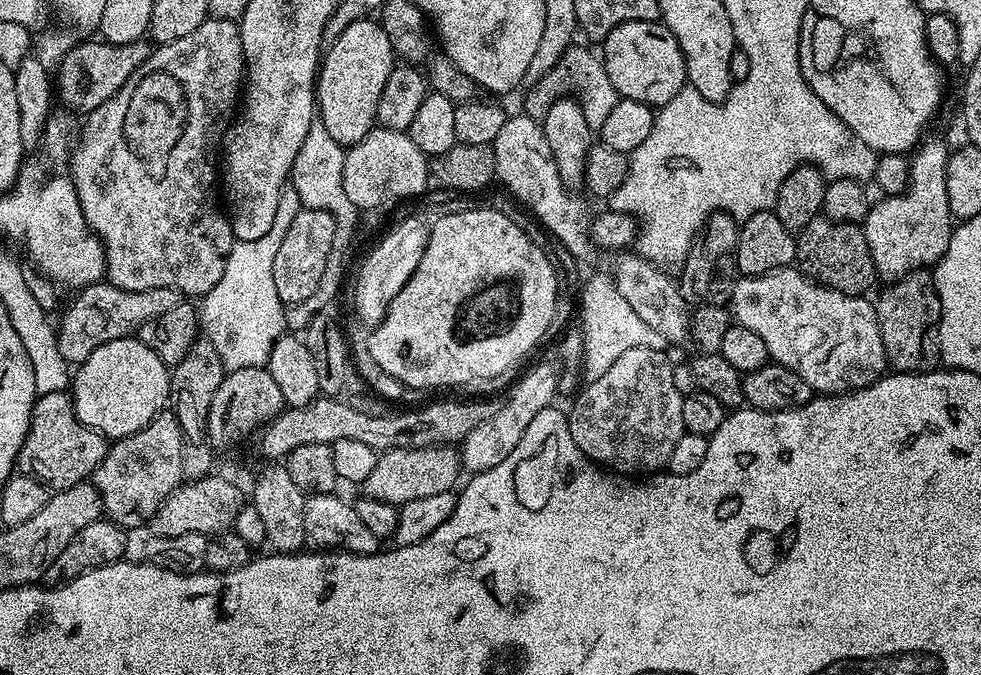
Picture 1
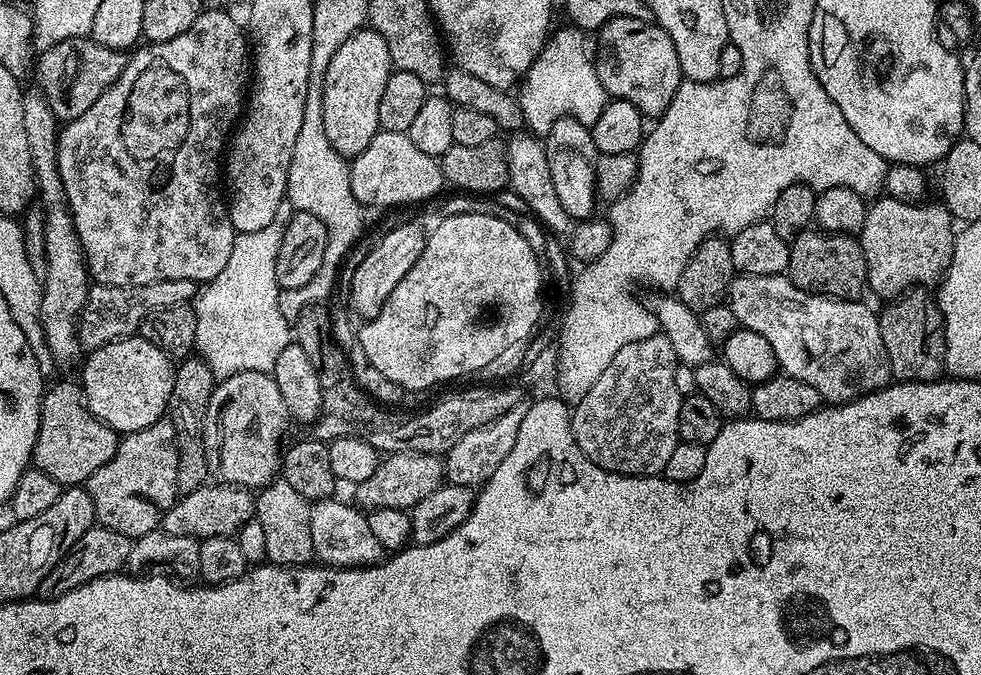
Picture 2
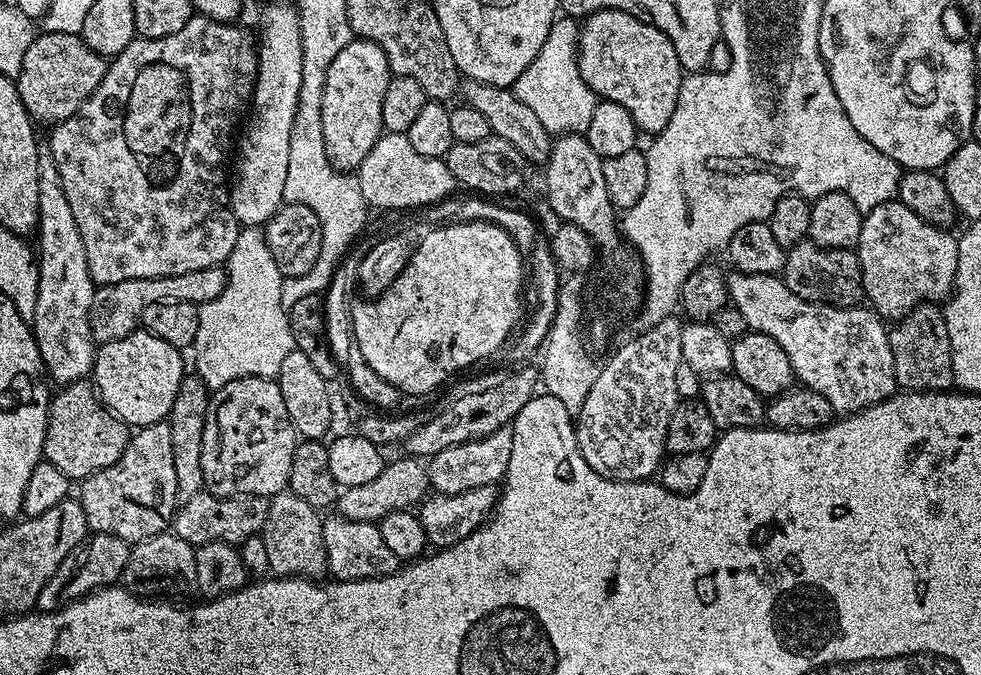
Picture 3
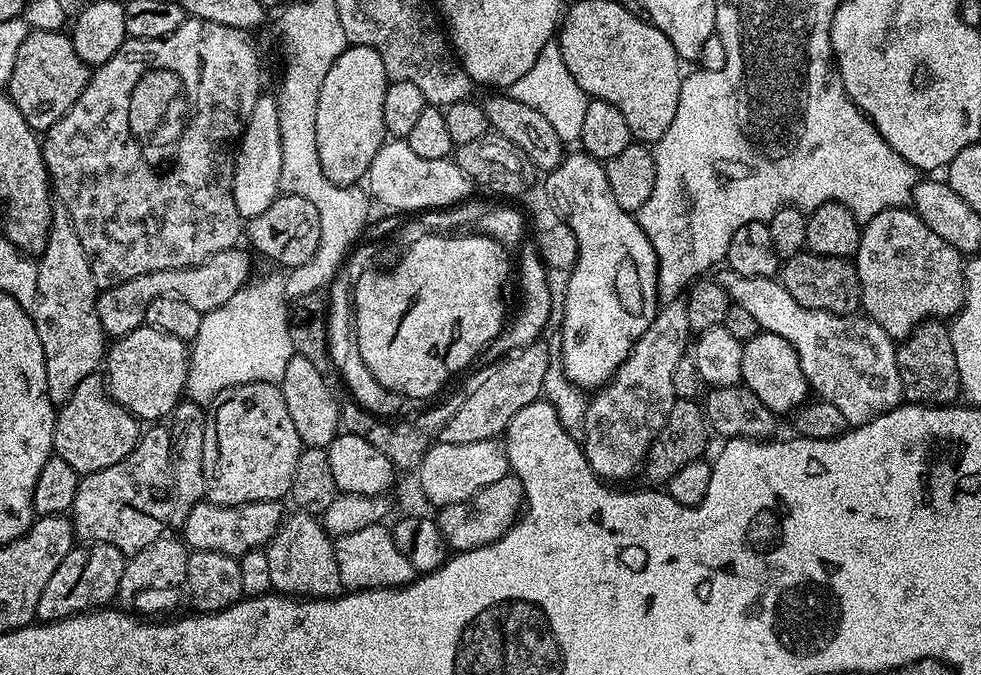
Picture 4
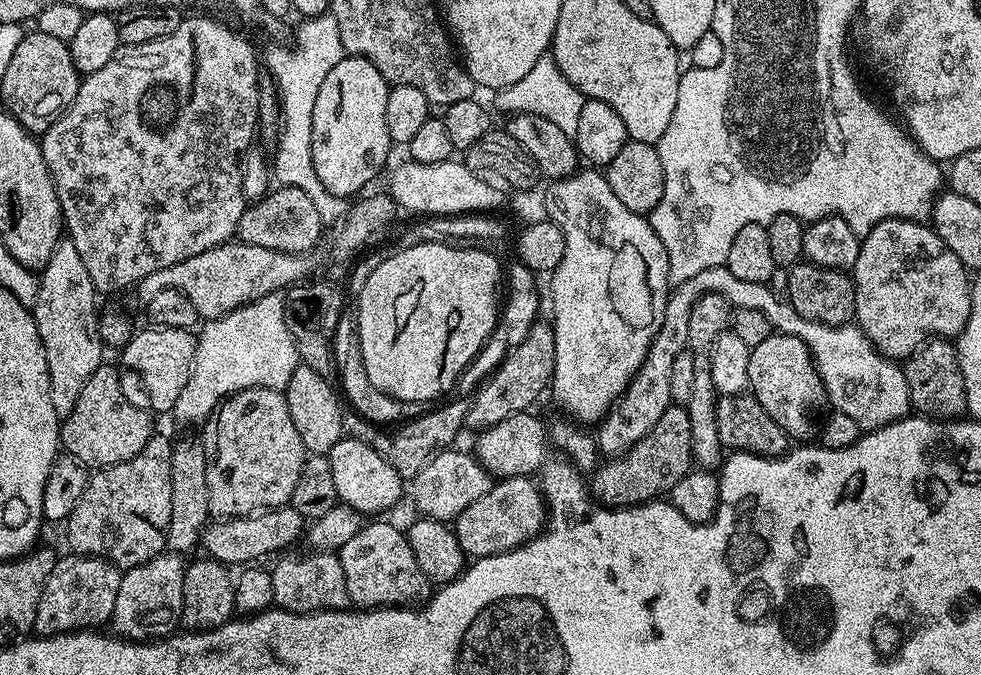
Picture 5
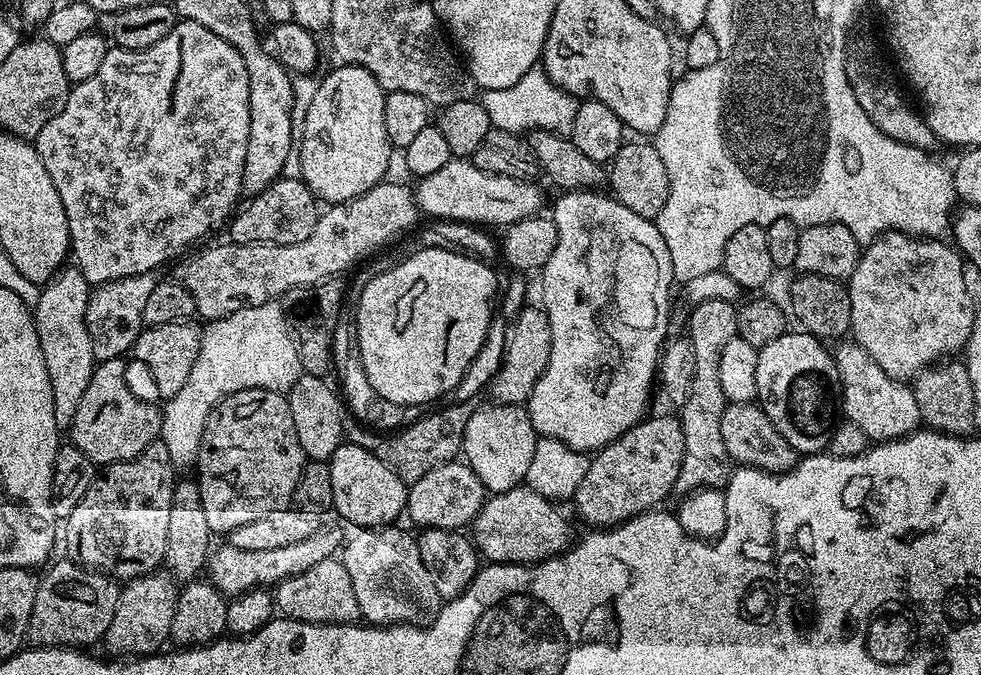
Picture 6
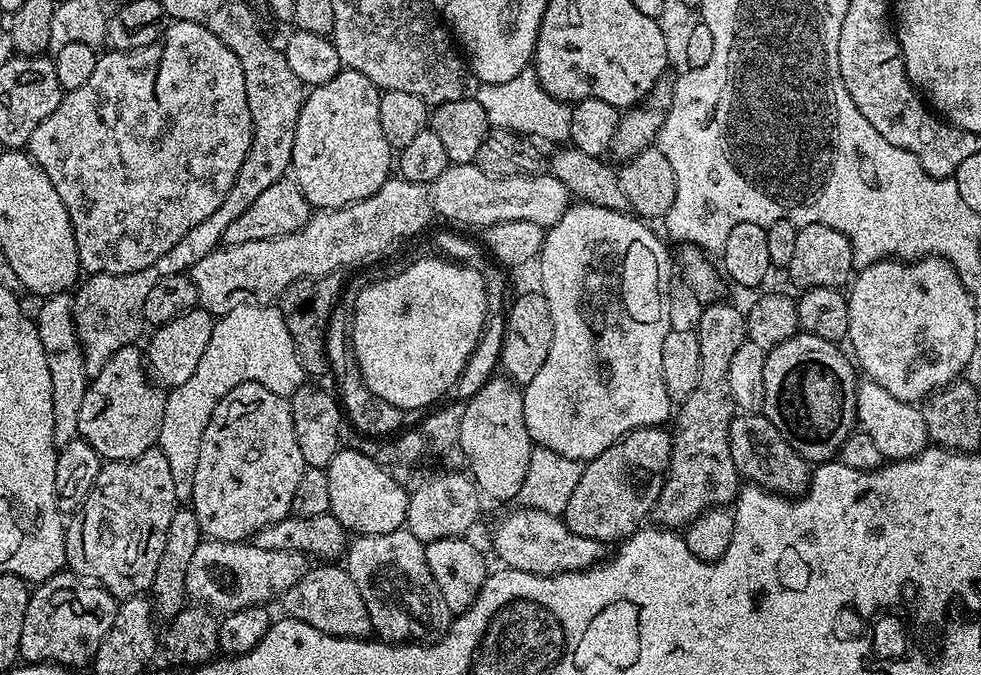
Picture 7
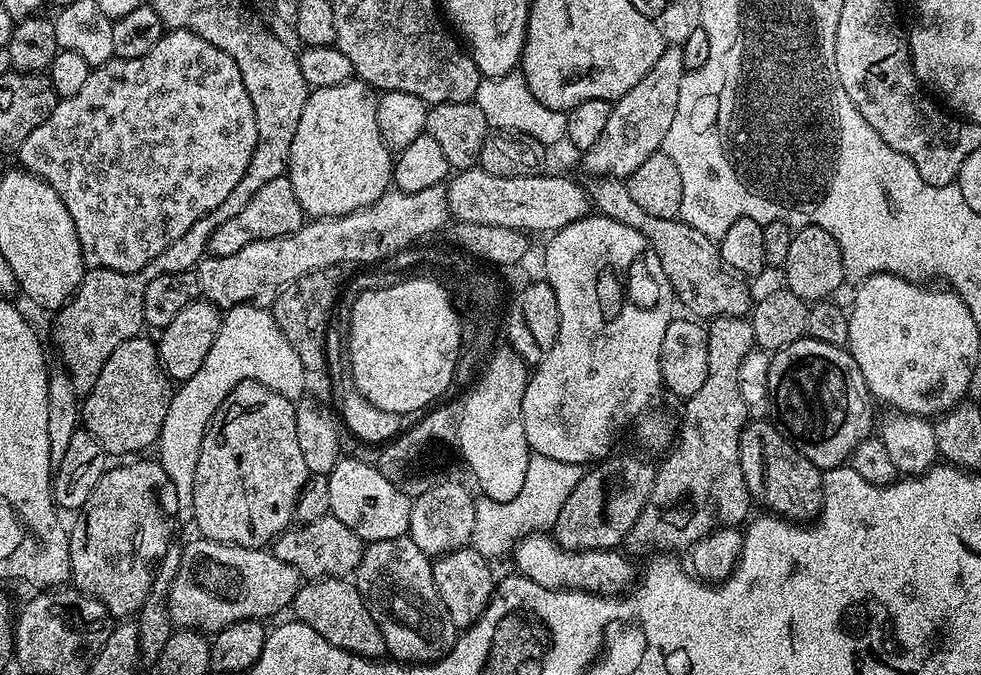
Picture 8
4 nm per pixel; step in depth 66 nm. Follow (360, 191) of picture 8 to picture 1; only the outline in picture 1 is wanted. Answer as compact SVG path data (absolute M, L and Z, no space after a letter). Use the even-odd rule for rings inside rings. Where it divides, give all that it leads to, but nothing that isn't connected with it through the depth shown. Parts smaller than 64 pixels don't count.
M372 18L355 20L350 26L346 26L346 30L342 30L342 34L338 34L336 40L327 45L316 78L316 107L319 120L334 137L334 142L345 146L357 144L377 127L378 97L382 95L382 86L386 86L386 78L390 78L393 66L394 53L390 38L386 38L386 30Z

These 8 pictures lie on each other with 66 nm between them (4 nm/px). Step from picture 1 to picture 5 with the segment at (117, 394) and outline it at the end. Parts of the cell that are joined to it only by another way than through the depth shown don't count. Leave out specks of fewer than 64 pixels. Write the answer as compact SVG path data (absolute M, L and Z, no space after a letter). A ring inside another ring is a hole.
M147 326L133 331L132 337L122 349L124 364L132 372L140 375L144 383L144 392L148 395L147 403L153 413L171 413L174 402L178 402L178 394L186 387L190 378L190 370L194 362L196 336L186 328L158 328Z

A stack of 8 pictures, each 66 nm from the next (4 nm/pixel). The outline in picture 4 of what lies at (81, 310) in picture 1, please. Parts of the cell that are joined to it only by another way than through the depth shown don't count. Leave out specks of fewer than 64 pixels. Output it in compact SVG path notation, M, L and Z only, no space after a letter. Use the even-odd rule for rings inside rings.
M239 247L227 248L193 268L154 270L154 274L138 274L138 278L130 278L130 282L103 289L96 297L96 313L105 337L119 338L141 327L146 306L150 306L150 302L159 296L182 298L182 302L190 302L190 306L201 314L222 306L234 298L234 294L238 294L238 290L242 290L253 275L247 254L240 251Z

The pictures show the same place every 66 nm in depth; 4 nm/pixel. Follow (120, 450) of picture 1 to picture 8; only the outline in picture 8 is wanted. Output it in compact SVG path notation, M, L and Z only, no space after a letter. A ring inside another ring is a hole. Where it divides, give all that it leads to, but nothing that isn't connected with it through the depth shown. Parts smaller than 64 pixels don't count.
M144 458L120 462L117 468L105 470L68 533L71 583L98 598L112 618L132 618L139 613L152 589L156 565L174 540L172 528L156 501L156 488L166 484L160 461L140 459Z

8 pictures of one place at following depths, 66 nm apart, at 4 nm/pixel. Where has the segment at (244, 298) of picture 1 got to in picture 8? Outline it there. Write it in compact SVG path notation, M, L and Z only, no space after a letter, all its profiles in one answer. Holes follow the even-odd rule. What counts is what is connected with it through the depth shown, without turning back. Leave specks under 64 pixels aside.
M239 304L223 313L218 338L214 338L210 354L206 354L202 366L198 366L198 374L183 381L173 391L170 410L166 410L166 418L162 422L158 459L167 483L170 488L172 484L172 492L176 495L176 512L186 522L192 520L194 470L198 470L198 454L208 423L214 418L230 390L247 380L257 380L259 384L264 384L295 402L309 391L310 373L302 366L302 358L294 354L294 346L286 342L286 334L282 334L268 308Z

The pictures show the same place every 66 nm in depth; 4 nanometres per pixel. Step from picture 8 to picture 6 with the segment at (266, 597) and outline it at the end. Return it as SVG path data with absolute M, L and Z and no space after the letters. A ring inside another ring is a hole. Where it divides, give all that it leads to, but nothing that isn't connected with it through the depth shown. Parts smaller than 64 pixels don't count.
M321 523L315 530L314 534L310 534L310 538L306 538L302 542L293 542L291 546L286 546L282 550L238 550L231 546L223 546L211 553L206 565L207 579L220 592L223 592L225 597L231 598L241 596L244 592L248 592L251 588L257 586L275 586L281 580L285 580L288 576L294 574L302 574L302 570L310 570L310 566L318 566L318 562L326 562L333 559L343 549L346 539L346 532L339 528L341 525Z

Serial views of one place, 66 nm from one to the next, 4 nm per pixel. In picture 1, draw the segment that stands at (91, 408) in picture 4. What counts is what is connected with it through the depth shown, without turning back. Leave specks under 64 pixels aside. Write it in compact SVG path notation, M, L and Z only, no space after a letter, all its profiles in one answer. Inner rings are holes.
M68 392L37 395L28 433L22 442L18 468L23 475L42 482L49 490L69 488L85 483L91 477L106 458L109 447L109 441L102 433L88 428L76 416Z

